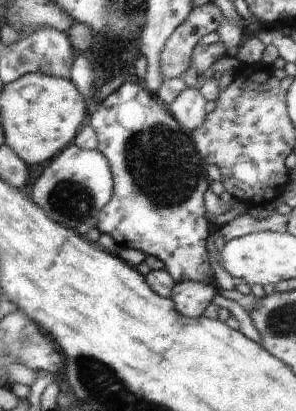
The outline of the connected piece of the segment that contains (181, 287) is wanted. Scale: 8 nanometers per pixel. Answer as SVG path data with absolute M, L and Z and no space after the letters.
M185 280L185 282L175 283L171 299L179 314L187 316L187 318L197 318L203 314L217 293L218 288L214 281Z

